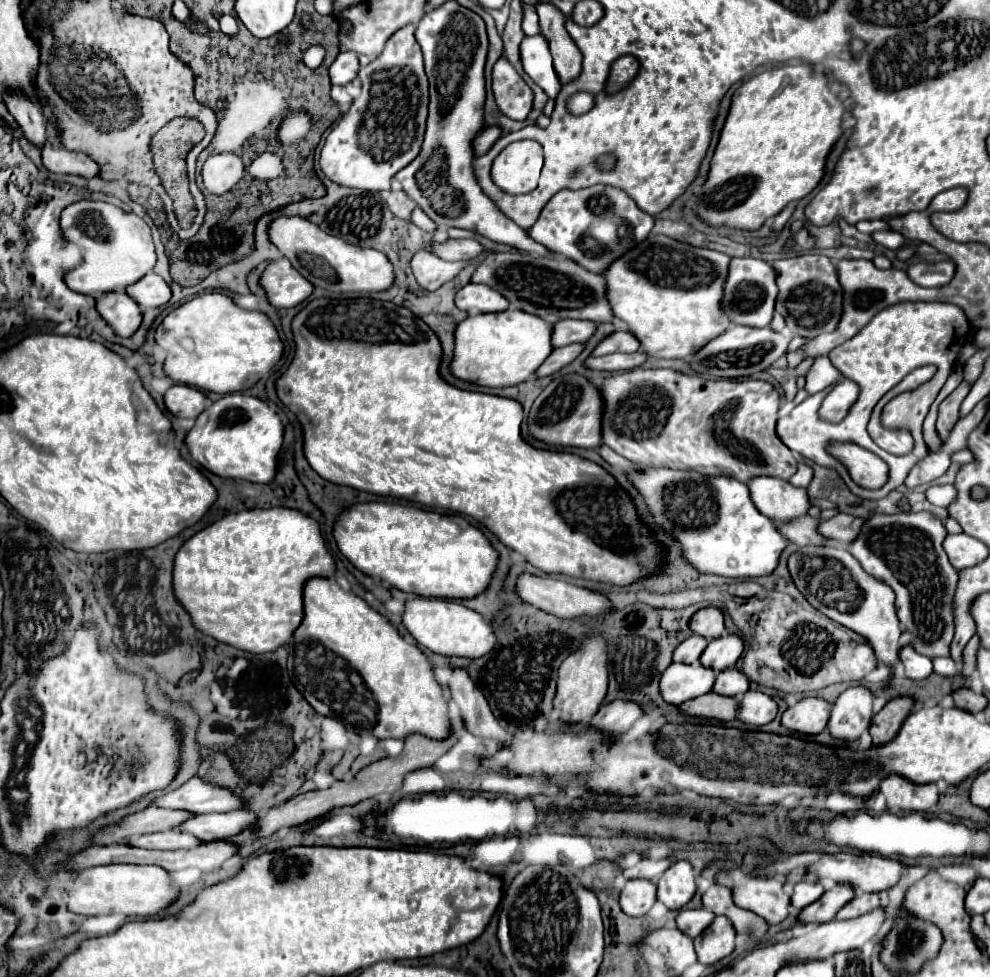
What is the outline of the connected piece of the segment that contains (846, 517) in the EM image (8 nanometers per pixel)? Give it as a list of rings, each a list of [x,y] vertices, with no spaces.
[[[839,512],[831,520],[821,520],[819,532],[839,546],[849,546],[859,536],[859,530],[863,530],[863,526],[865,518],[853,518],[851,514]]]

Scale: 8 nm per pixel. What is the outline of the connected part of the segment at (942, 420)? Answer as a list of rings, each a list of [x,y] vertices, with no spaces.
[[[961,382],[961,386],[947,396],[947,400],[939,406],[939,418],[937,418],[937,430],[939,430],[939,436],[945,440],[955,422],[959,420],[959,408],[961,408],[961,402],[965,400],[965,396],[969,394],[971,390],[971,382]]]

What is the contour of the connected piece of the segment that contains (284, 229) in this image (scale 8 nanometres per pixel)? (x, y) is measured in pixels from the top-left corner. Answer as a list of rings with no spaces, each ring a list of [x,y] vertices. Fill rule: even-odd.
[[[281,216],[271,224],[269,230],[271,242],[281,250],[283,256],[291,260],[291,264],[313,284],[337,294],[351,292],[383,292],[389,290],[395,282],[395,268],[389,258],[373,248],[361,248],[355,244],[347,244],[335,236],[325,234],[319,226],[305,218],[287,218]]]

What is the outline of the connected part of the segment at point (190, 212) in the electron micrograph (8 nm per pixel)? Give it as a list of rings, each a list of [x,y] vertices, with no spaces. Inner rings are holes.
[[[173,118],[167,126],[163,126],[155,136],[153,136],[153,162],[155,172],[159,174],[167,194],[173,200],[173,210],[183,228],[189,228],[195,218],[195,202],[189,192],[187,184],[187,172],[185,172],[185,154],[191,150],[193,144],[199,143],[205,136],[205,129],[202,123],[191,118]]]

